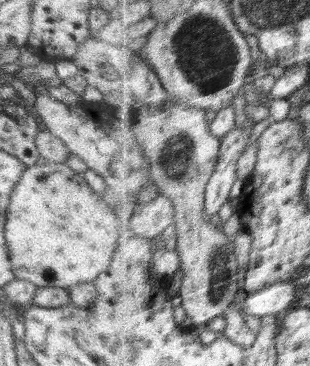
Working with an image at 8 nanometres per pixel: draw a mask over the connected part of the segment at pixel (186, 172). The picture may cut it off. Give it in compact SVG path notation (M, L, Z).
M170 100L167 107L159 110L158 108L152 108L149 105L138 106L137 120L132 121L134 131L137 132L137 139L140 139L140 142L145 144L146 154L149 155L151 165L153 166L153 183L156 184L161 193L165 194L169 199L173 200L175 204L177 215L176 223L173 228L173 232L177 234L177 250L180 253L180 258L182 259L182 269L185 272L184 284L182 285L181 296L183 297L183 307L186 310L186 313L192 318L193 326L203 327L207 323L211 323L215 317L219 315L224 315L228 308L231 306L232 297L239 293L239 289L242 289L239 285L239 260L237 253L237 246L233 241L235 236L227 236L223 230L217 230L217 226L211 223L208 215L206 214L206 195L208 192L208 185L219 165L220 151L222 148L222 138L213 135L211 132L211 123L207 121L207 109L201 109L200 107L191 107L190 105L185 105L178 101Z

